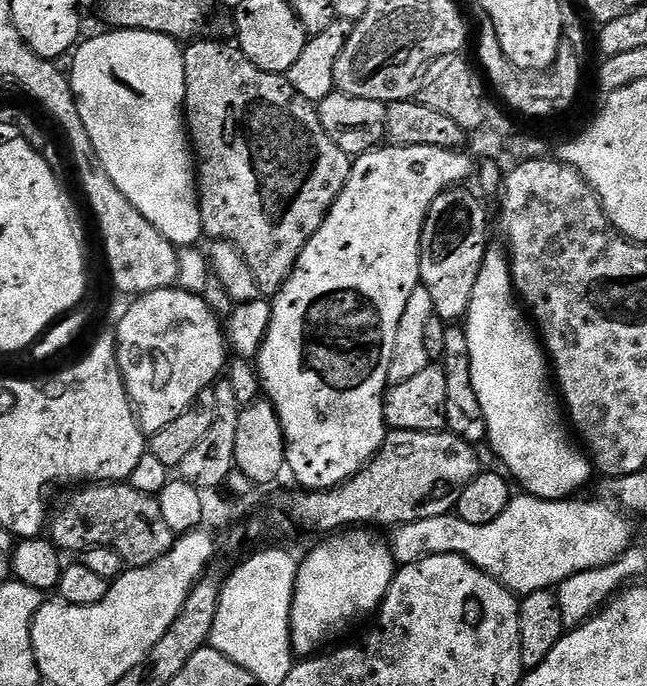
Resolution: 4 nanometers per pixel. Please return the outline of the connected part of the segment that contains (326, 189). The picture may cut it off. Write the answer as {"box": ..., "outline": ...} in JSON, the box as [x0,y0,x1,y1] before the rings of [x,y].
{"box":[183,38,353,294],"outline":[[[197,38],[183,49],[184,69],[186,70],[186,90],[184,91],[184,111],[186,113],[186,127],[190,133],[190,143],[194,149],[194,159],[198,165],[198,191],[200,193],[200,213],[202,214],[202,226],[204,236],[209,241],[225,240],[233,244],[246,258],[250,270],[254,270],[254,278],[258,278],[258,286],[261,293],[275,294],[280,291],[281,286],[286,282],[286,278],[294,270],[306,242],[314,238],[318,226],[326,218],[326,214],[334,206],[338,194],[346,186],[346,182],[352,173],[353,157],[348,156],[326,134],[326,130],[320,121],[320,114],[317,105],[313,101],[302,98],[294,86],[281,73],[267,72],[258,66],[254,66],[246,58],[246,54],[240,51],[239,47],[231,43],[223,44],[220,40],[204,40]]]}

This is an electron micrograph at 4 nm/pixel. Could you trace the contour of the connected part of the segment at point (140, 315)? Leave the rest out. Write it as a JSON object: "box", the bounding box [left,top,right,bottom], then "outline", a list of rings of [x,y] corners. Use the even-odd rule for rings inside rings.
{"box":[114,286,230,438],"outline":[[[173,286],[137,296],[129,304],[132,305],[125,310],[120,325],[114,328],[116,358],[128,397],[136,409],[136,421],[140,423],[145,437],[151,438],[158,430],[162,430],[162,426],[170,426],[174,418],[190,408],[202,390],[212,388],[221,379],[230,355],[228,344],[224,341],[224,328],[220,325],[223,324],[221,317],[214,315],[201,295]]]}

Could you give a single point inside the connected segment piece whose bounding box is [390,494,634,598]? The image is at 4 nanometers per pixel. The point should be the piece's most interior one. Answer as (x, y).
(534, 545)

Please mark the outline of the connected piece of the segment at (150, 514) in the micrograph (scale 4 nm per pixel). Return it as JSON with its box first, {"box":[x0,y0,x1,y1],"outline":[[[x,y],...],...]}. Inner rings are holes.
{"box":[50,482,174,568],"outline":[[[92,482],[73,492],[50,520],[50,539],[65,553],[79,554],[88,548],[106,546],[114,549],[128,568],[141,568],[158,562],[171,550],[174,533],[162,519],[157,497],[142,494],[127,482]]]}

